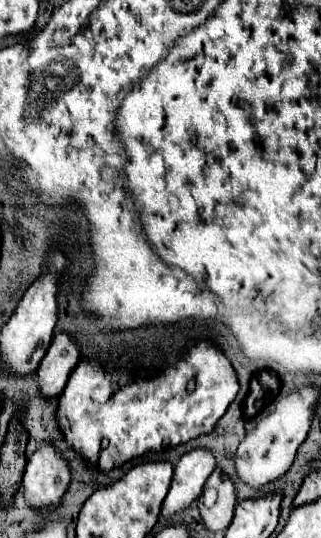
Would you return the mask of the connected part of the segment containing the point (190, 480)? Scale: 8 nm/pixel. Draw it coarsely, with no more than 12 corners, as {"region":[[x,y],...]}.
{"region":[[210,449],[184,453],[164,499],[162,515],[198,499],[214,467]]}

